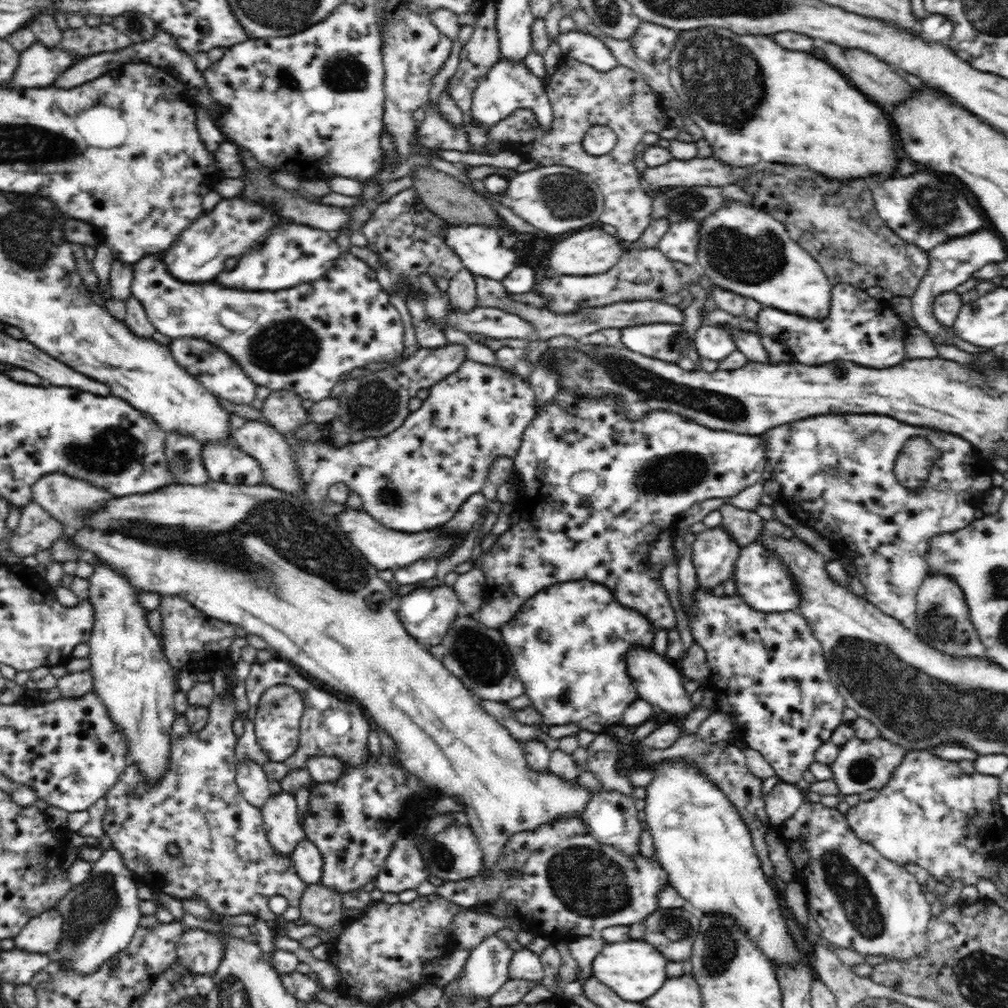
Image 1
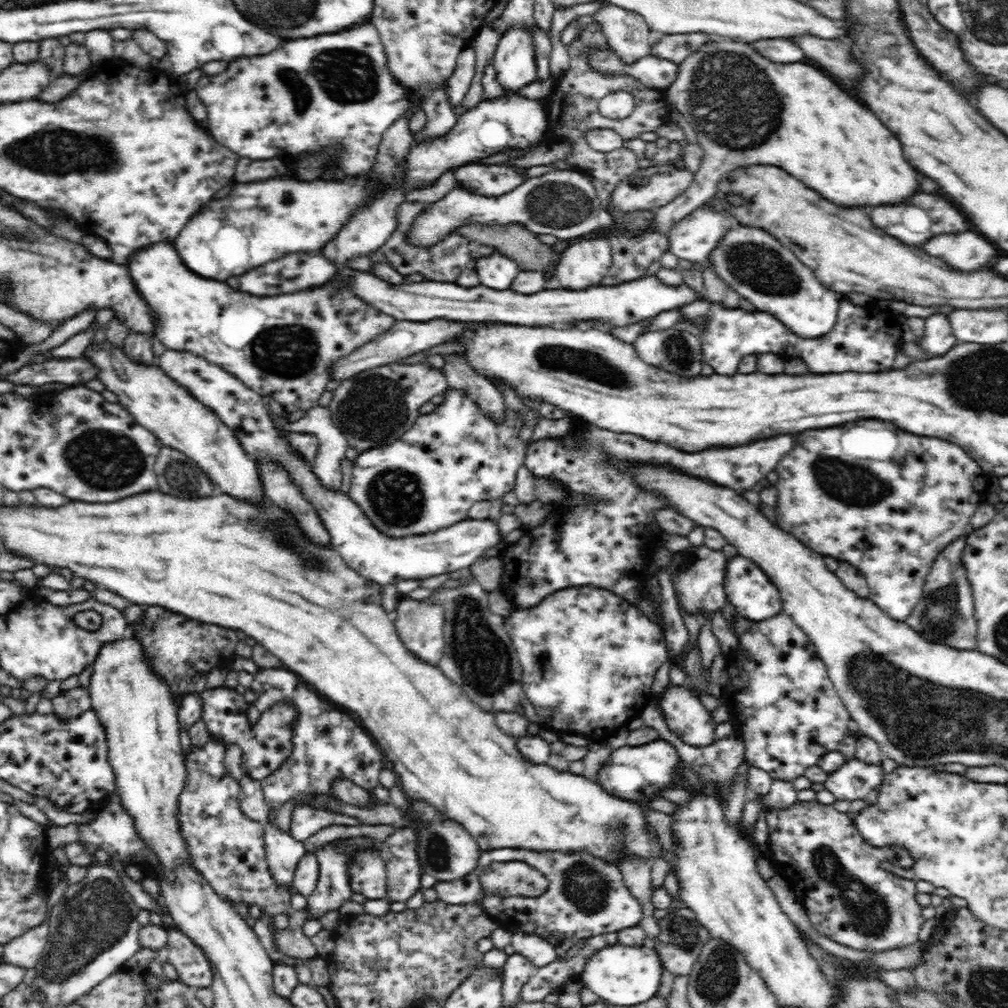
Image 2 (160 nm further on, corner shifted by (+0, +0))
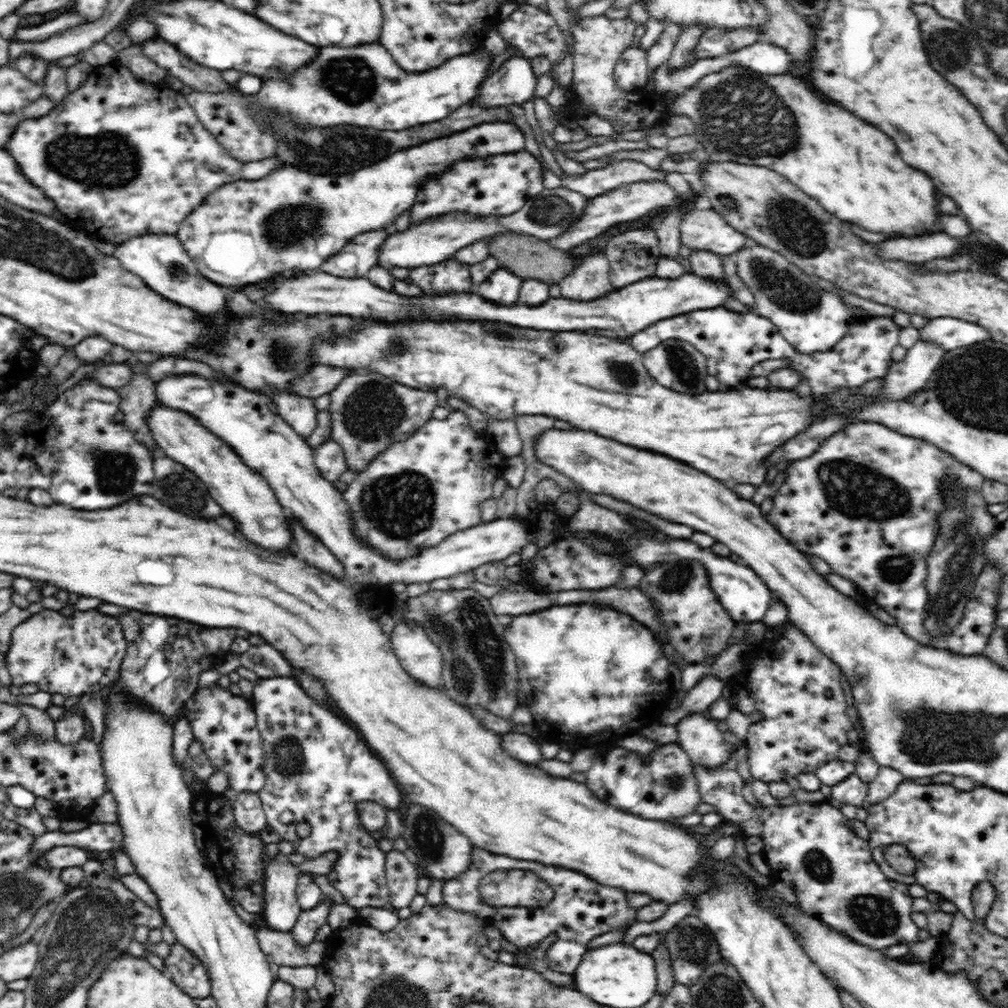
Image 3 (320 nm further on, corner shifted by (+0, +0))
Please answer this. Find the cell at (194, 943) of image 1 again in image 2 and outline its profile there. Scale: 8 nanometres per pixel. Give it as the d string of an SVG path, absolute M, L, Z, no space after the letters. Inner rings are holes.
M168 930L168 960L180 976L180 983L198 988L211 986L213 975L204 951L182 931Z

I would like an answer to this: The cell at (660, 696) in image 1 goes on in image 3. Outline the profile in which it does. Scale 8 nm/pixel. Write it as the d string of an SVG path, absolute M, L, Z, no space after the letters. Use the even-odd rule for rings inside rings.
M700 714L682 718L678 724L676 743L686 751L693 764L705 765L706 768L726 764L732 744L725 740L716 724L715 719L708 720Z

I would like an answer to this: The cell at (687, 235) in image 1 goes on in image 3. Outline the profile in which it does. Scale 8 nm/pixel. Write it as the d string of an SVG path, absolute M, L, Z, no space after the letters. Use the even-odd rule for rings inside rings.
M692 209L680 224L680 242L691 250L705 250L730 256L746 245L749 238L732 228L714 209Z

